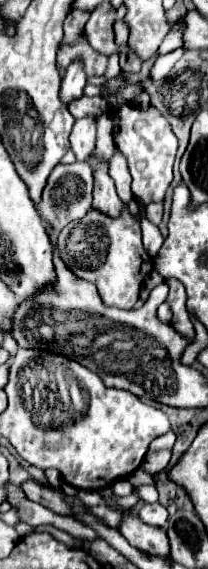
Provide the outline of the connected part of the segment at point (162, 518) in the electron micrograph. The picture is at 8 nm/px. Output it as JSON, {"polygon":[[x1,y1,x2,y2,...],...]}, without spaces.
{"polygon":[[144,503,144,505,140,507,138,515,140,515,140,519,142,519,144,523,156,525,156,527,164,527,166,521,168,521,168,511,166,511,166,507,160,505,160,503,152,503,152,505,150,505,150,503]]}

